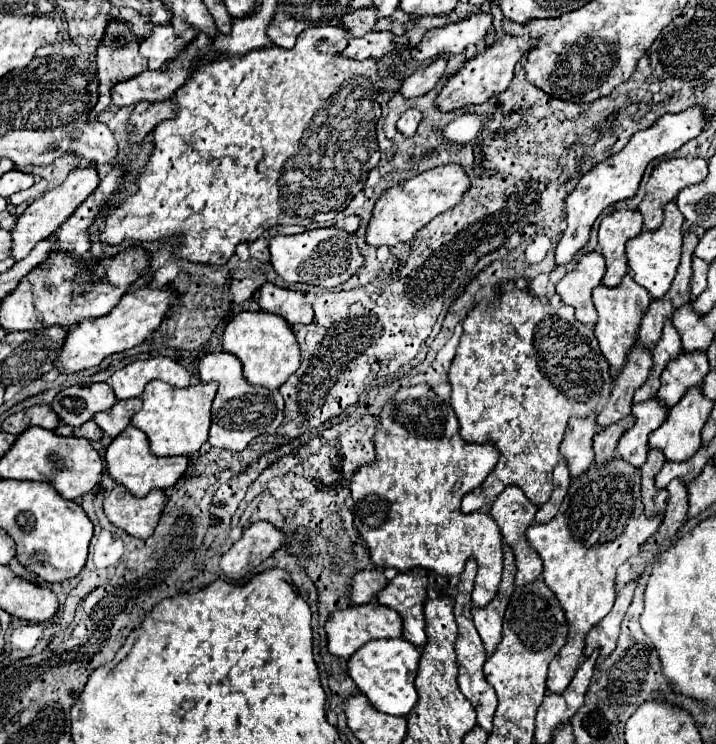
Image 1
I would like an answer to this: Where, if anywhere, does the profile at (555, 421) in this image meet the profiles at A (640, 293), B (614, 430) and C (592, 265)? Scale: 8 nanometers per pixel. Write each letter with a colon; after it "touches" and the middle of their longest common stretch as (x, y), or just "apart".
A: touches (602, 354)
B: apart
C: touches (574, 314)

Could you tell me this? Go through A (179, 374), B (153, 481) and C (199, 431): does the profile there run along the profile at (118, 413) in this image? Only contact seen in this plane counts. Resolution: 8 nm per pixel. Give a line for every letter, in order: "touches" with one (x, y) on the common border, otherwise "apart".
A: touches (128, 397)
B: touches (121, 431)
C: touches (137, 411)

